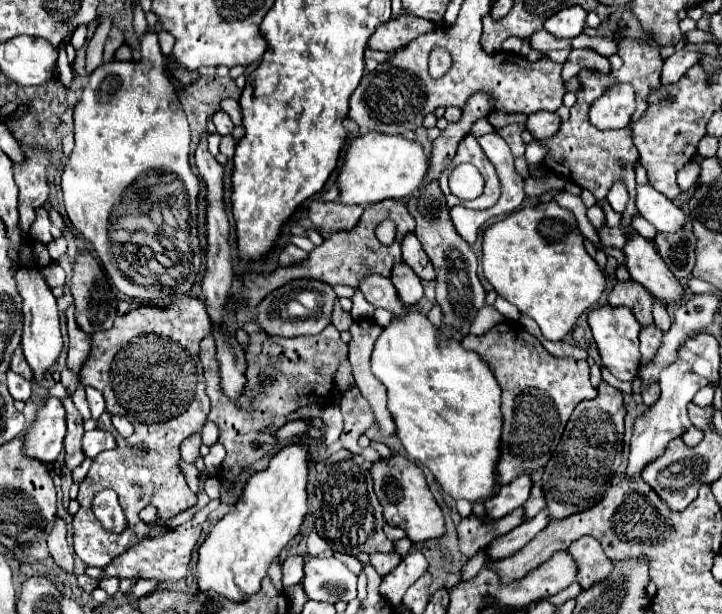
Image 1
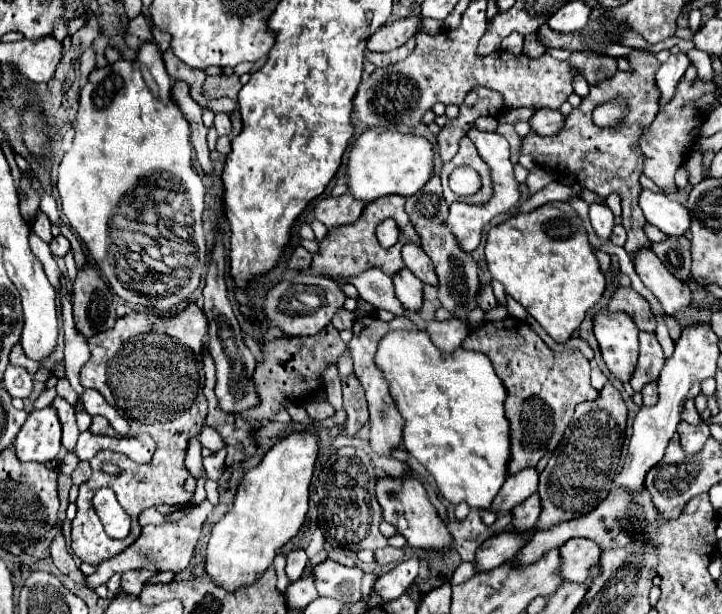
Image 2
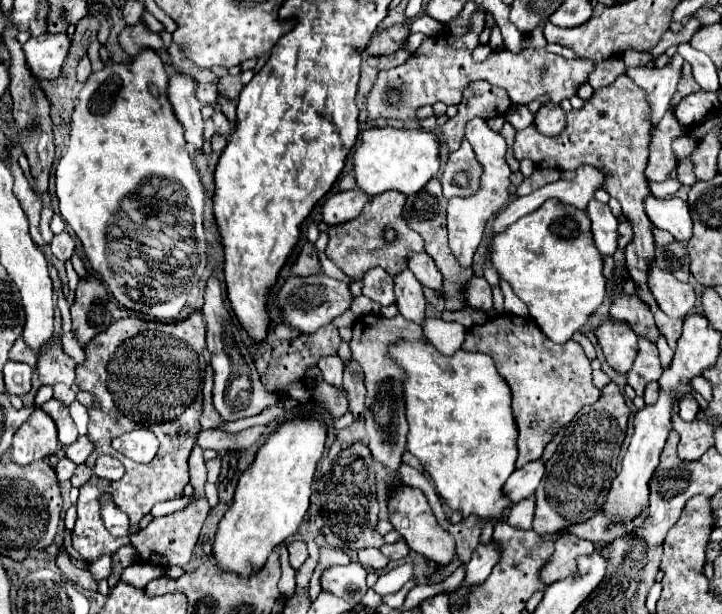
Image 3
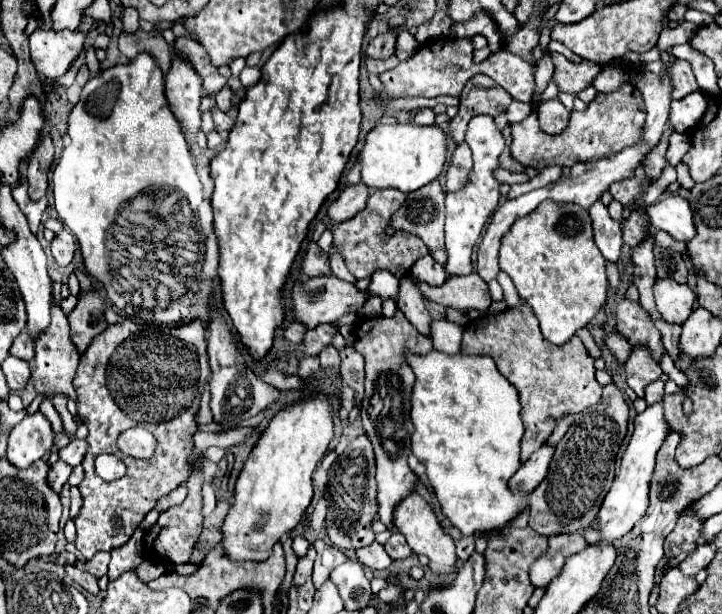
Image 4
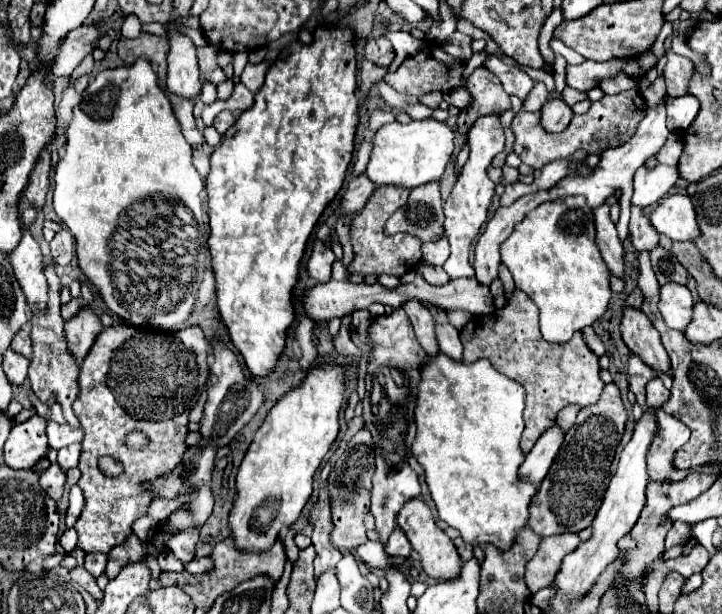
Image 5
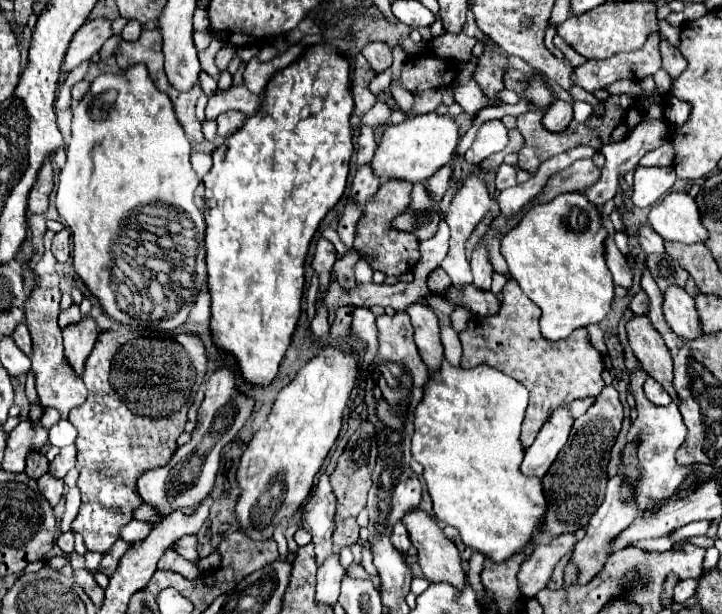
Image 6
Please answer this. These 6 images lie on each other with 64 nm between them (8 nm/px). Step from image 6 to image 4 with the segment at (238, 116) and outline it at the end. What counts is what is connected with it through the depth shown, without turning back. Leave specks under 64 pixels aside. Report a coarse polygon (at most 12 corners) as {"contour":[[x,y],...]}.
{"contour":[[218,108],[212,110],[216,130],[222,134],[230,132],[234,126],[228,114]]}

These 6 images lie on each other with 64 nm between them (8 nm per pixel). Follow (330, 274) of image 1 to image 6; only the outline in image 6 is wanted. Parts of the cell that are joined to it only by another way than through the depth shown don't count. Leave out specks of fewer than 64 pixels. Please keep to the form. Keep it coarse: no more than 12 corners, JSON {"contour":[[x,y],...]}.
{"contour":[[382,182],[356,224],[356,252],[372,270],[402,276],[420,260],[418,238],[390,222],[412,184]]}

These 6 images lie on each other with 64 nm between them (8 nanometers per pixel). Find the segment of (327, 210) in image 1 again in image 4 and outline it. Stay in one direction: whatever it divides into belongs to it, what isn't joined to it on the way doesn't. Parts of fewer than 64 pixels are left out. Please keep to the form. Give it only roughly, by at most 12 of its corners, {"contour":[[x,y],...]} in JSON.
{"contour":[[346,186],[328,206],[330,222],[346,222],[366,206],[370,188]]}

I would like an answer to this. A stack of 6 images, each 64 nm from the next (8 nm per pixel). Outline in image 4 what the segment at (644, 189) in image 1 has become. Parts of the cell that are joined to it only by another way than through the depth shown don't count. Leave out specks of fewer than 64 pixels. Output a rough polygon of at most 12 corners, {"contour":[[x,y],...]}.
{"contour":[[662,196],[646,206],[656,230],[680,242],[696,234],[690,204]]}

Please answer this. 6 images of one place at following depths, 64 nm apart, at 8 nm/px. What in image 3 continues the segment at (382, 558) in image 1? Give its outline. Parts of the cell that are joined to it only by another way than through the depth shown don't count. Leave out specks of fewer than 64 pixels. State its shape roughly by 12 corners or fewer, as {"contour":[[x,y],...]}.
{"contour":[[404,540],[380,548],[388,560],[396,562],[408,554]]}

